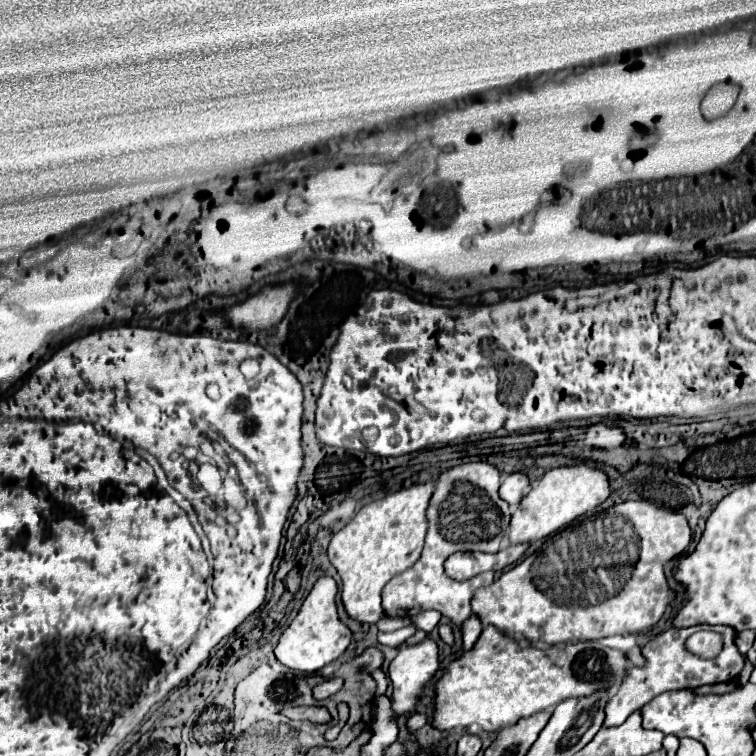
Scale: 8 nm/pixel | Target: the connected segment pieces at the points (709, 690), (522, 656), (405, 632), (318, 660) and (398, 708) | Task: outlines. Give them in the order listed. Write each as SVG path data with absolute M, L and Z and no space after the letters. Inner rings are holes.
M730 681L716 684L716 686L702 686L702 688L696 688L694 692L696 692L696 694L725 694L731 692L735 688L736 684Z
M486 626L474 648L452 660L436 682L432 716L412 714L408 718L408 730L418 730L430 722L438 730L478 724L486 732L494 732L516 724L520 718L556 706L566 698L590 696L600 688L612 688L616 678L620 686L624 672L626 656L598 642L564 644L552 646L550 650L522 648L498 628Z
M408 624L396 632L386 632L386 634L378 634L378 642L384 644L384 646L390 646L390 648L402 648L404 642L416 632L416 626L414 624Z
M322 576L314 584L314 588L310 590L310 594L306 596L306 600L304 600L300 612L296 614L296 618L282 632L280 642L278 642L276 650L274 650L274 654L290 670L300 668L306 674L314 674L322 666L334 662L348 648L350 638L352 638L352 632L338 620L336 592L338 592L338 586L336 586L334 578Z
M424 638L414 646L406 646L392 660L388 676L394 686L392 710L396 716L414 708L420 690L438 670L438 646L432 638Z

